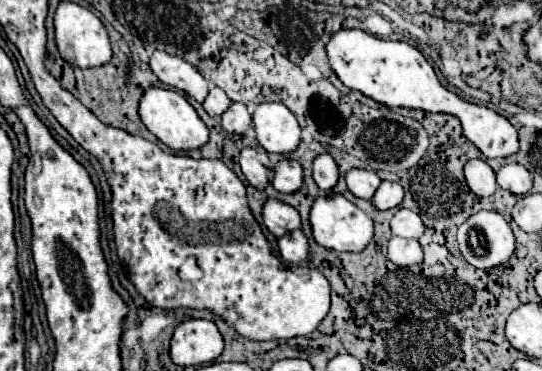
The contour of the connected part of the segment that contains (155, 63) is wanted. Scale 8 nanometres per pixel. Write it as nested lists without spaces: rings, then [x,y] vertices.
[[[154,50],[150,56],[150,68],[164,84],[182,90],[198,102],[206,98],[208,82],[190,62],[182,60],[180,56],[172,56],[164,50]]]

